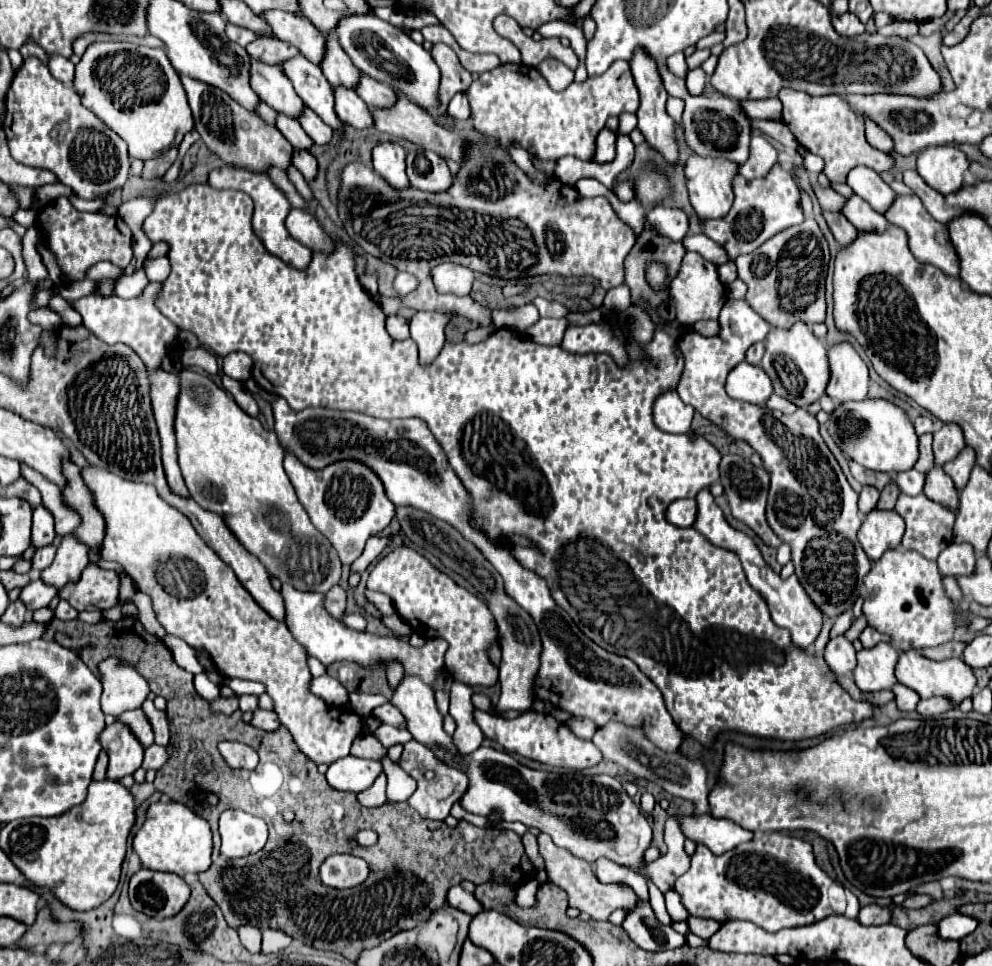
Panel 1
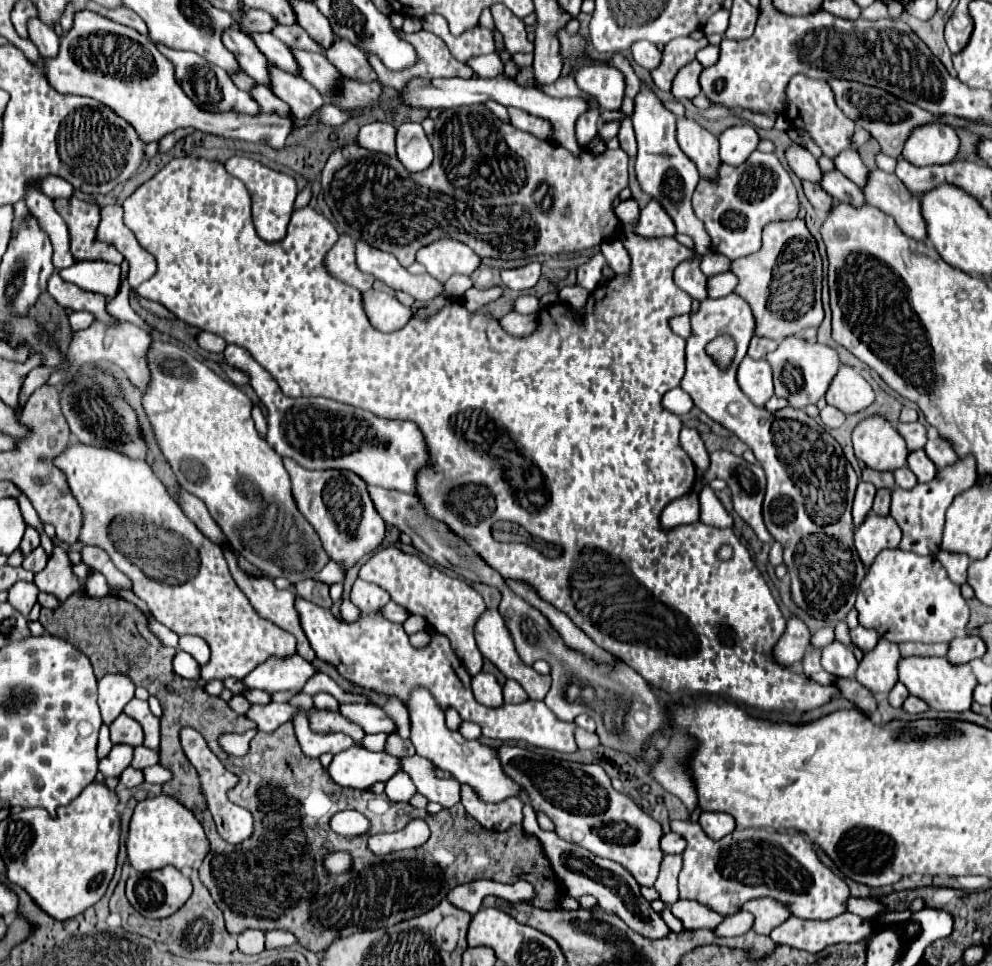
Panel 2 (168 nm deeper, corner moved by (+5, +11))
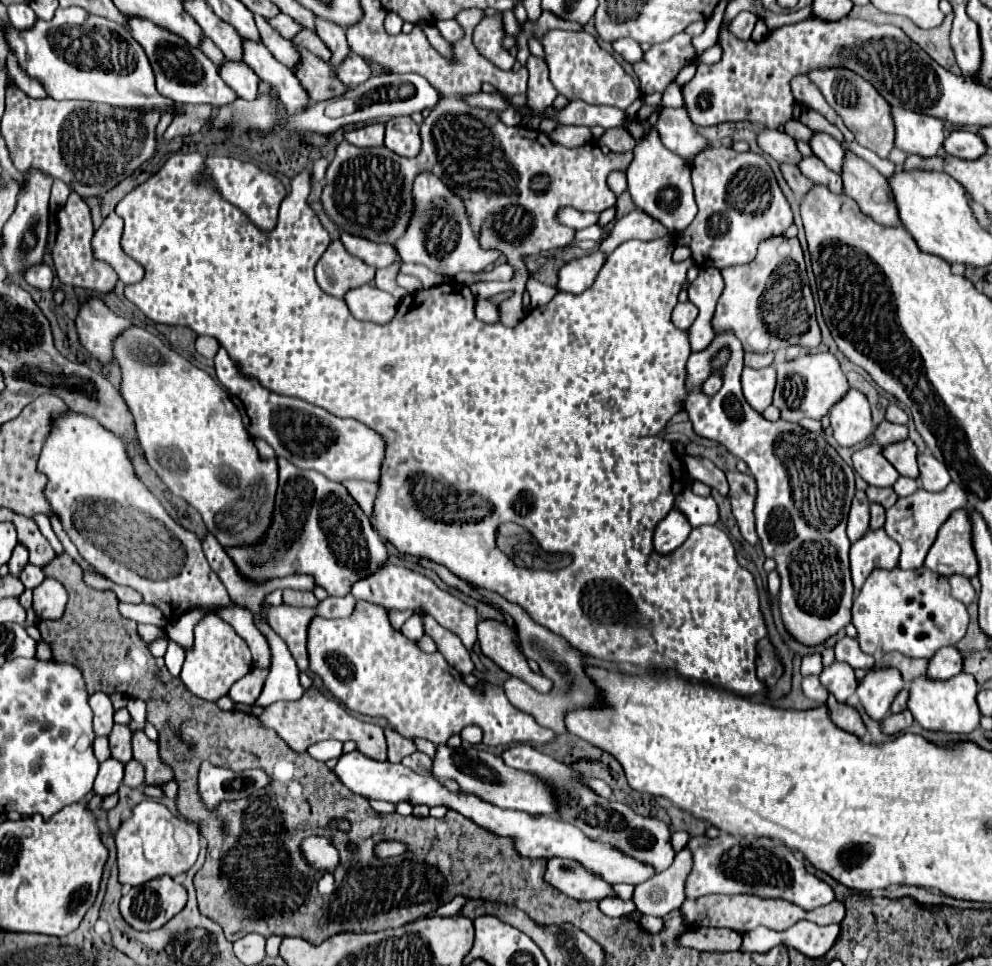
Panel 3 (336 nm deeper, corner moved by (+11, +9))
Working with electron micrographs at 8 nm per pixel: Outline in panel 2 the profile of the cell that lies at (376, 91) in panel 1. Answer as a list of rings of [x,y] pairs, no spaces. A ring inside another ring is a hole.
[[[335,39],[335,43],[327,51],[327,59],[341,71],[343,77],[355,79],[355,81],[375,81],[377,75],[363,51],[357,47],[351,47],[345,39]]]

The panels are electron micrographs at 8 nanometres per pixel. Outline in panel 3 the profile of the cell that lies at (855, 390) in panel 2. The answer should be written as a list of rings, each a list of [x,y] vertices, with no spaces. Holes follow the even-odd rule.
[[[849,389],[847,397],[831,409],[829,419],[833,437],[841,447],[859,445],[873,433],[869,401],[857,389]]]

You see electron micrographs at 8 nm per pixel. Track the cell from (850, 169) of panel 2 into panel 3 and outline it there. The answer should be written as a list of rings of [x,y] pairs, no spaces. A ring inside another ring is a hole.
[[[813,133],[809,145],[811,145],[811,151],[813,151],[831,171],[839,173],[841,161],[843,161],[843,157],[845,157],[845,151],[843,151],[843,147],[839,145],[839,141],[835,141],[835,139],[833,139],[831,135],[827,135],[827,133]]]

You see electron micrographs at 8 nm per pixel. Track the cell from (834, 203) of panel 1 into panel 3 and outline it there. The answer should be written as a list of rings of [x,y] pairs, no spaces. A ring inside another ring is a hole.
[[[763,127],[757,131],[757,143],[767,155],[771,155],[779,163],[797,165],[801,161],[801,153],[795,147],[795,139],[789,137],[785,131]]]

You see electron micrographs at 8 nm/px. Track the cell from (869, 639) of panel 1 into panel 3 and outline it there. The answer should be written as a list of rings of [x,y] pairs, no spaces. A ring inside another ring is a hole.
[[[843,637],[835,645],[835,659],[851,665],[853,669],[871,669],[875,663],[871,655],[861,651],[861,647],[857,645],[857,639],[851,639],[851,637]]]

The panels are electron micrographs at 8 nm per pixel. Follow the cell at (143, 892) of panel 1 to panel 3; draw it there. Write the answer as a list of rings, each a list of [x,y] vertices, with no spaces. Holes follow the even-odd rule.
[[[171,877],[153,879],[123,895],[119,911],[137,931],[153,931],[173,919],[187,903],[187,891]]]

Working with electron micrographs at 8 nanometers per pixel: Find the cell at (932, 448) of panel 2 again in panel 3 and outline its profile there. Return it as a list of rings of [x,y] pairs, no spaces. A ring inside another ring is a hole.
[[[929,451],[919,455],[919,479],[921,479],[921,487],[925,491],[937,493],[943,491],[945,485],[951,483],[951,477],[945,469],[945,465],[941,465]]]

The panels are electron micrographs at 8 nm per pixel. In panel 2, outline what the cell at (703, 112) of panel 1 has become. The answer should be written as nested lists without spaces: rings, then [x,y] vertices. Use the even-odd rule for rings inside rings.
[[[639,41],[639,43],[633,43],[631,53],[633,53],[633,59],[635,59],[641,67],[645,67],[645,69],[649,69],[649,71],[653,71],[655,67],[659,67],[661,51],[657,49],[657,45],[647,43],[647,41]]]

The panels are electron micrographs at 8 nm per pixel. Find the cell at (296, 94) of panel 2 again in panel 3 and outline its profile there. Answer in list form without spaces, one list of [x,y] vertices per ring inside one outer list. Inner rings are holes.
[[[243,39],[243,61],[257,73],[261,81],[267,81],[279,91],[281,101],[287,105],[289,113],[301,111],[307,105],[307,93],[301,89],[301,83],[293,71],[281,65],[261,41]]]

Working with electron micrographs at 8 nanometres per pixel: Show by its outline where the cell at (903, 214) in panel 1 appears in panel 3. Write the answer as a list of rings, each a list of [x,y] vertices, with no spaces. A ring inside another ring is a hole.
[[[847,153],[841,167],[841,179],[843,193],[851,197],[865,215],[881,225],[899,225],[891,189],[875,167],[871,167],[861,157]]]

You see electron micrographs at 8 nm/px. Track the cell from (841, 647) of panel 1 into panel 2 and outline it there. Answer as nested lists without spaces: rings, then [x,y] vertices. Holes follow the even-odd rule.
[[[833,641],[827,647],[823,647],[821,665],[827,673],[831,673],[835,677],[855,677],[857,659],[847,645]]]

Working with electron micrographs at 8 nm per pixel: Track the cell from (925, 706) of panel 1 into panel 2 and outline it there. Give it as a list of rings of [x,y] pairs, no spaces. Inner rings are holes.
[[[909,695],[907,701],[903,703],[903,709],[909,711],[909,713],[923,713],[923,711],[929,709],[929,705],[927,705],[923,699],[919,699],[919,697],[915,697],[915,695]]]

